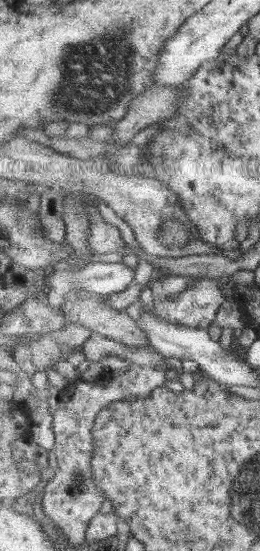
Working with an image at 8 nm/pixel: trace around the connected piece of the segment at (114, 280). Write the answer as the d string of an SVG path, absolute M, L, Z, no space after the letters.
M91 262L79 269L62 266L48 276L52 290L47 299L41 297L41 301L47 301L55 309L61 305L65 295L73 290L89 290L104 296L121 293L131 285L135 273L135 268L131 269L122 262Z

